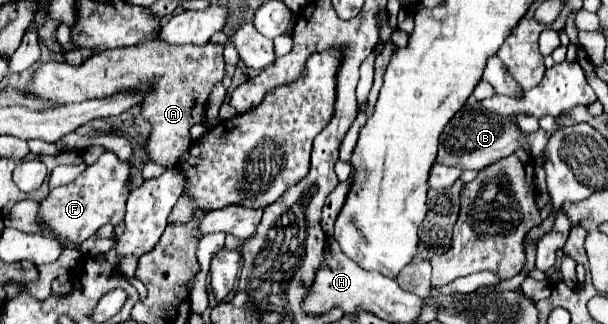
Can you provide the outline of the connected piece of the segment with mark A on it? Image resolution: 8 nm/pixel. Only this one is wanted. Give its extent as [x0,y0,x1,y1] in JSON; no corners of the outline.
[29,37,225,167]

